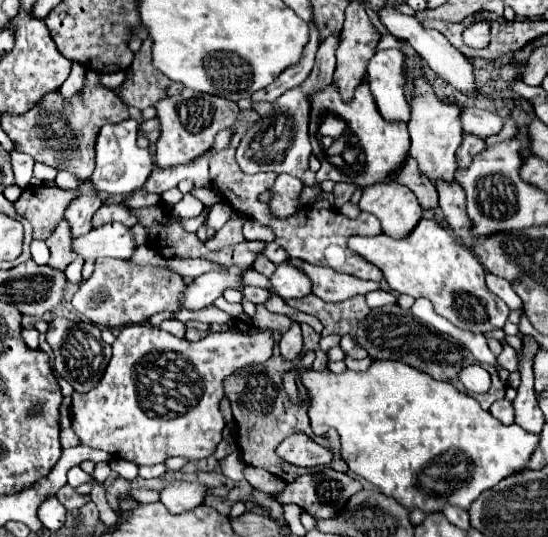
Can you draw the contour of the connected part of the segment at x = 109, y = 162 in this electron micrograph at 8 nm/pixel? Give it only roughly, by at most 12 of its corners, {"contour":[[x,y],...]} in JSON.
{"contour":[[137,120],[101,128],[93,184],[127,196],[153,170]]}

